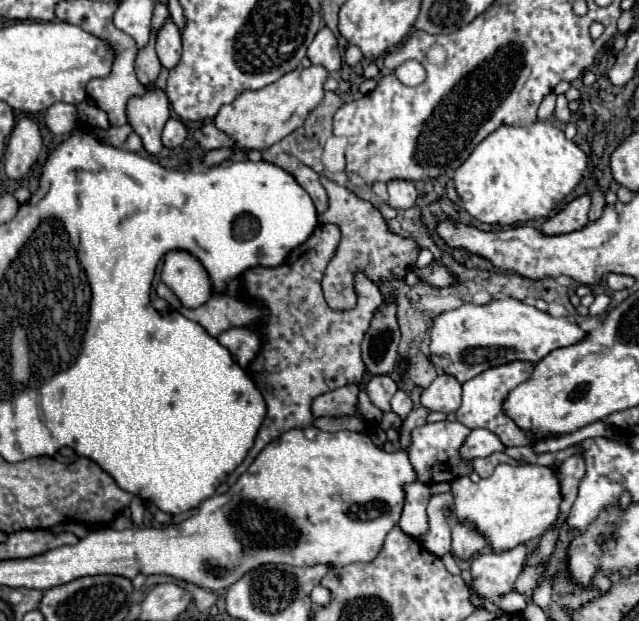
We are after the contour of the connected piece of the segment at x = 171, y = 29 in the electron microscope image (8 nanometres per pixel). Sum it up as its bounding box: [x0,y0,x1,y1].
[157,20,181,70]

